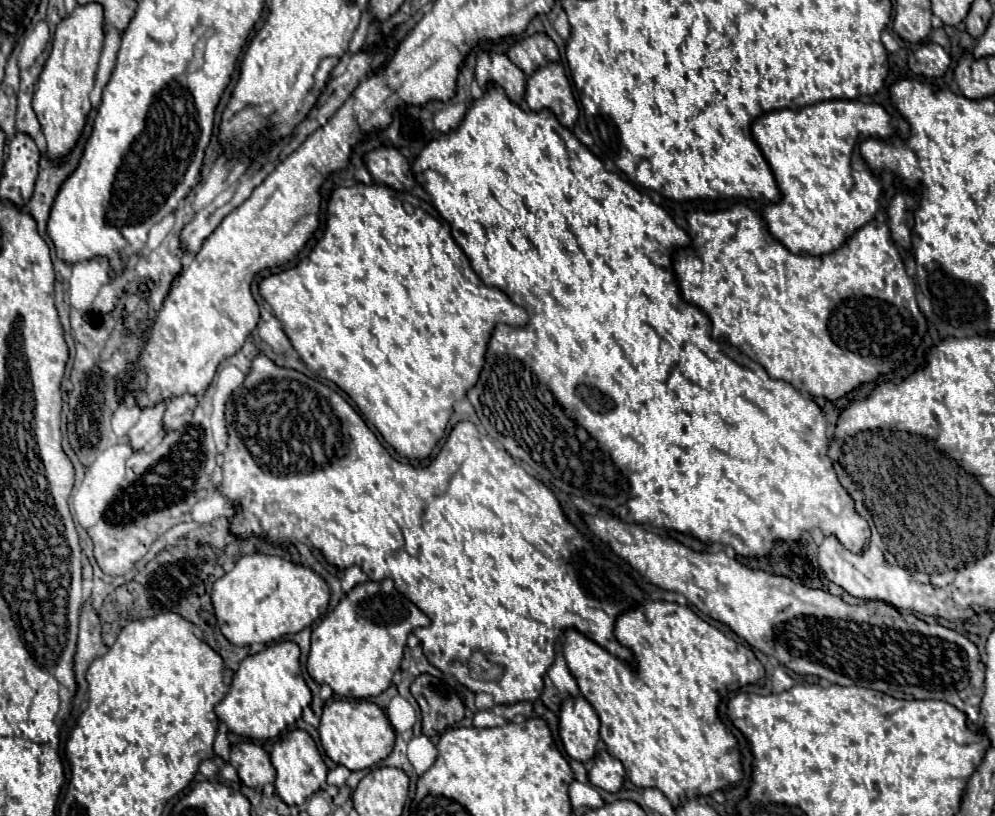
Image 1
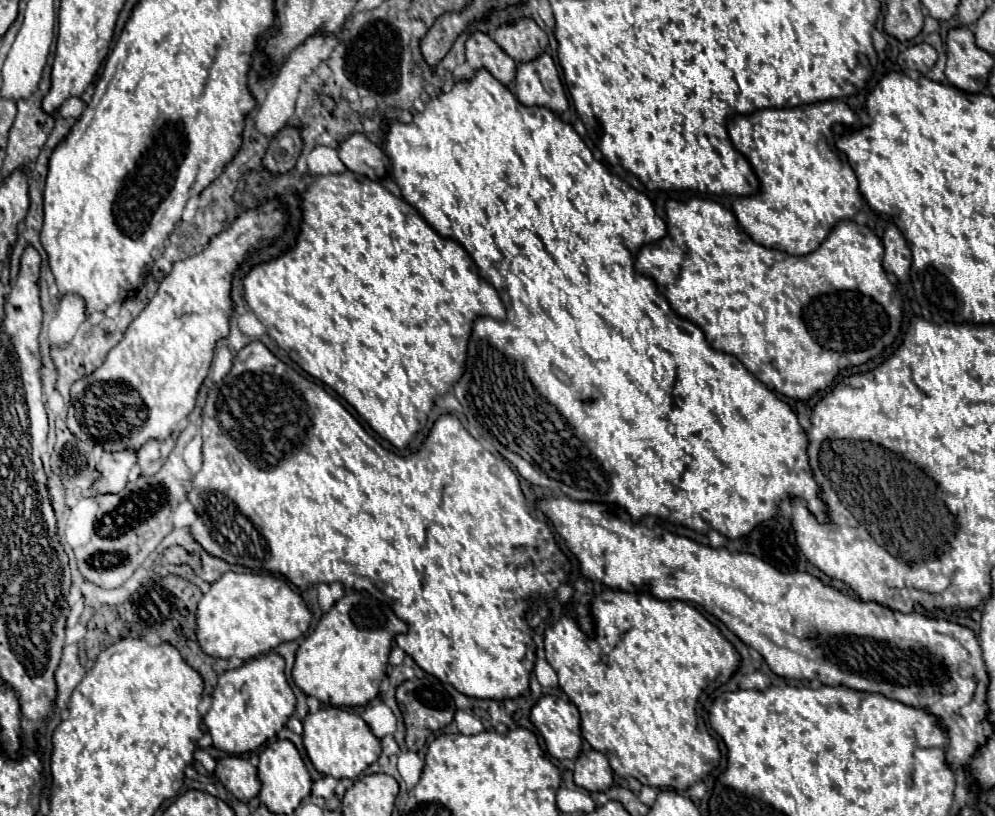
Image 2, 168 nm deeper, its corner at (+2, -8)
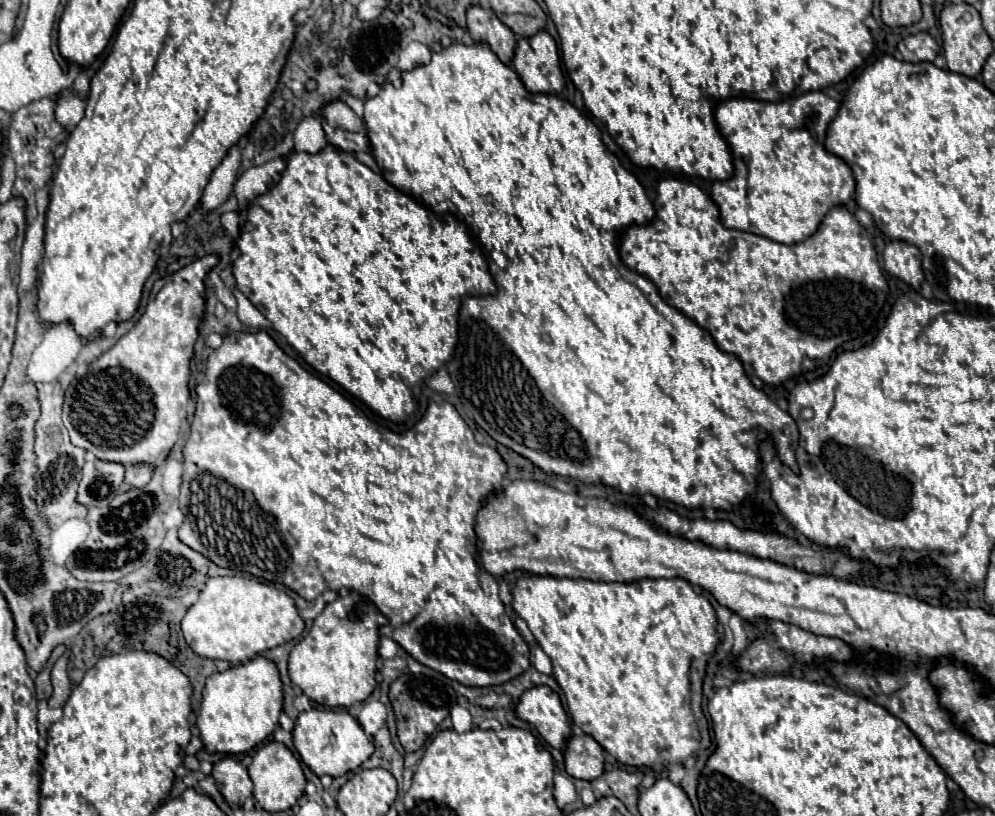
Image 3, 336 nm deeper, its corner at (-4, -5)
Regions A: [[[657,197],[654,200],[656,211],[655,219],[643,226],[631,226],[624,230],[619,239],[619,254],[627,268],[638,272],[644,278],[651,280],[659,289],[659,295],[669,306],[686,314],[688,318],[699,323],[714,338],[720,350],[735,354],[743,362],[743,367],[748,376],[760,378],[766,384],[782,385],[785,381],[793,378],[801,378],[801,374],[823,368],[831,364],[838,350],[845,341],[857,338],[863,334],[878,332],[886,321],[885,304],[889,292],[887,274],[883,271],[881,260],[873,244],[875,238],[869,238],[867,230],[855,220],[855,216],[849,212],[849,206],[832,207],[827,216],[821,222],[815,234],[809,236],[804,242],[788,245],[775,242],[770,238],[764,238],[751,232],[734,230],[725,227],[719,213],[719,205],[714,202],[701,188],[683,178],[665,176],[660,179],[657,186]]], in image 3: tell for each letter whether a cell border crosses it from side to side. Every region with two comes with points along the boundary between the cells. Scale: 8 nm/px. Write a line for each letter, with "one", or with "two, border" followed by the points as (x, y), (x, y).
A: one

